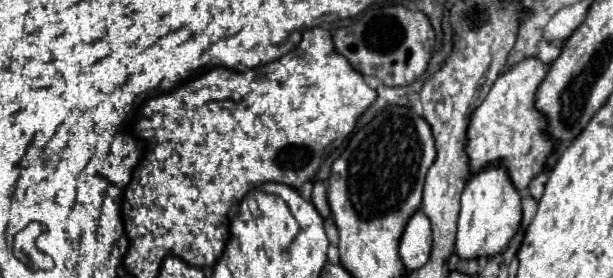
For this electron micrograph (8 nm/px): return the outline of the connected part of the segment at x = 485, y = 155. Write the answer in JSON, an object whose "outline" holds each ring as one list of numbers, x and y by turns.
{"outline":[[528,58,498,76,484,102,470,116,466,132,470,176,480,174,500,162,516,190,524,190,530,180,544,170,546,158,552,152,552,140,546,134,546,116,534,108,534,96,546,72,548,66,544,62,538,58]]}

